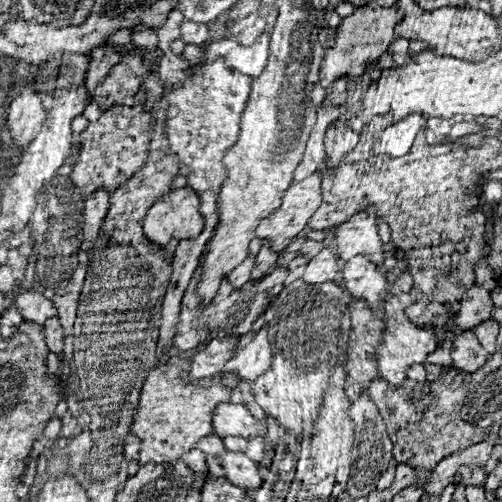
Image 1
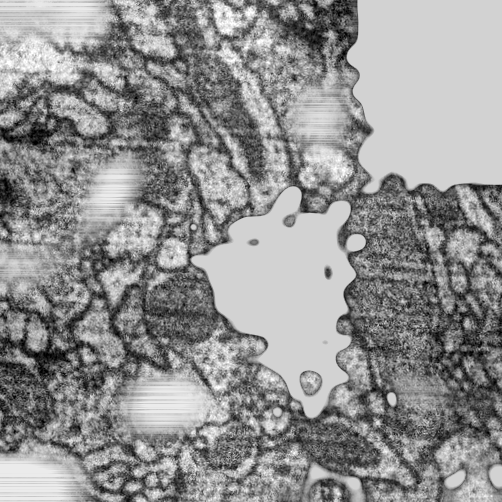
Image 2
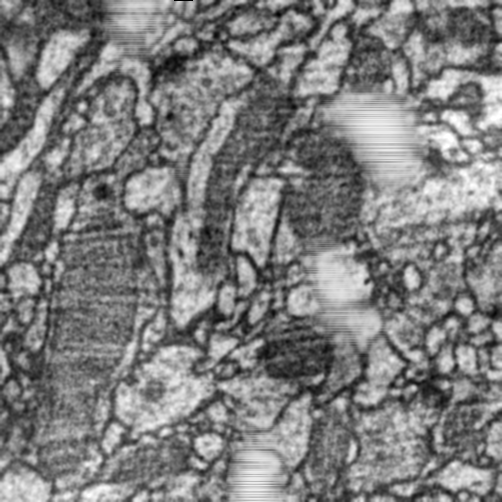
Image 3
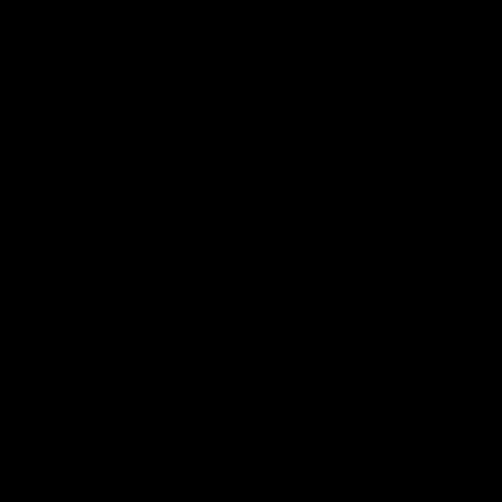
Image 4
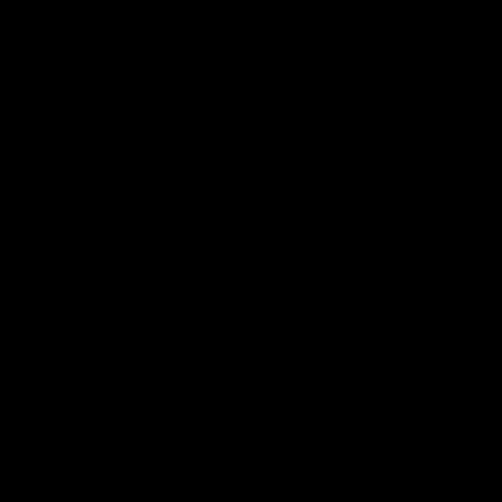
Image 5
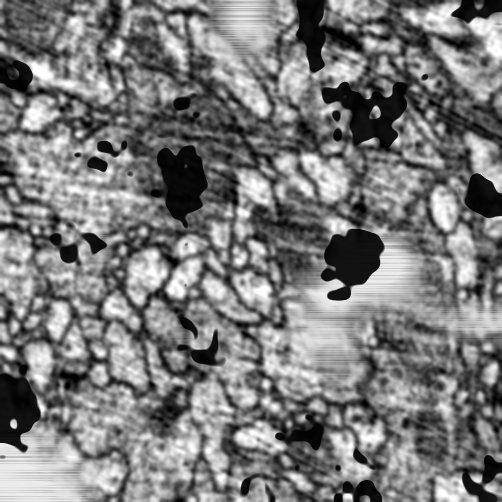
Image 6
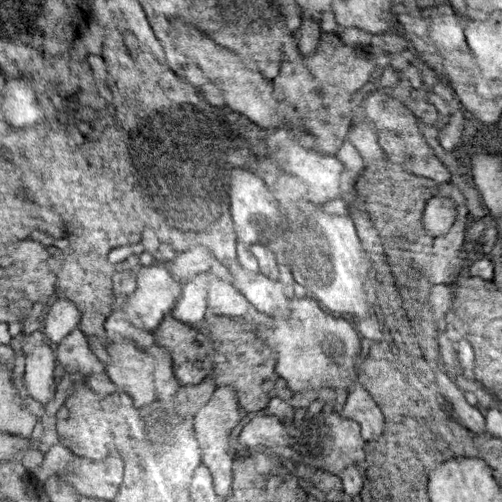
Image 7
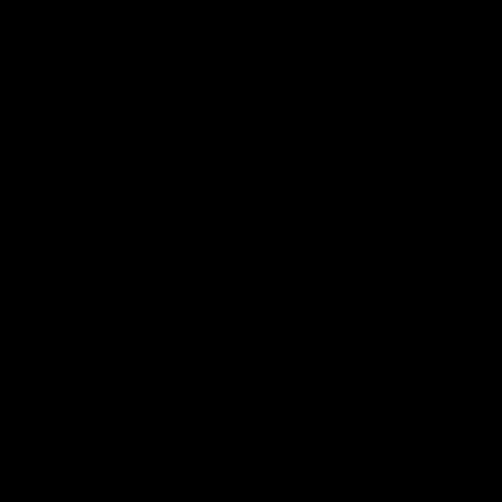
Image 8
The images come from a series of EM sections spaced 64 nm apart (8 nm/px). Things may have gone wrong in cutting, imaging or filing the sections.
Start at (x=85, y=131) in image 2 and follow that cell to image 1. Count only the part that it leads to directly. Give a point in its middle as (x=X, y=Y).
(x=396, y=140)

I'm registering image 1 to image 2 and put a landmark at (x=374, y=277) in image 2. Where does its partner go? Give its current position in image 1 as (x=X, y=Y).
(x=127, y=333)

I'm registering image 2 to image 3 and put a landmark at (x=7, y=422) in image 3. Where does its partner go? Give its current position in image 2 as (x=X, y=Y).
(x=474, y=390)

